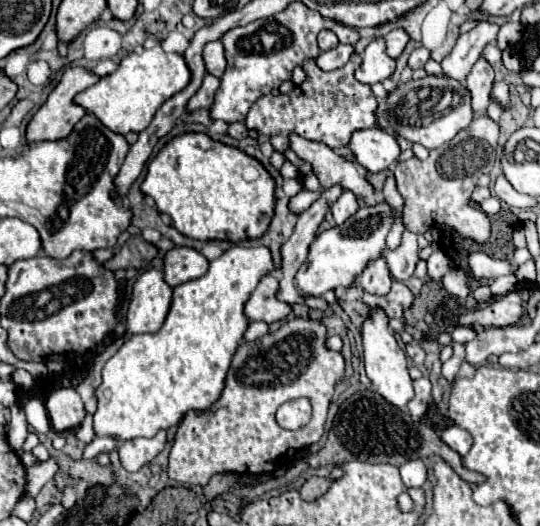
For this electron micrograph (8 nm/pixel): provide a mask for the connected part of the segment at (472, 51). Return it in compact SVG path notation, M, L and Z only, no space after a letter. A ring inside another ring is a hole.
M478 22L474 30L460 34L452 52L442 60L442 72L448 78L454 78L464 84L472 64L478 60L478 54L482 54L484 46L488 46L490 42L496 42L498 28L500 26L490 22Z

